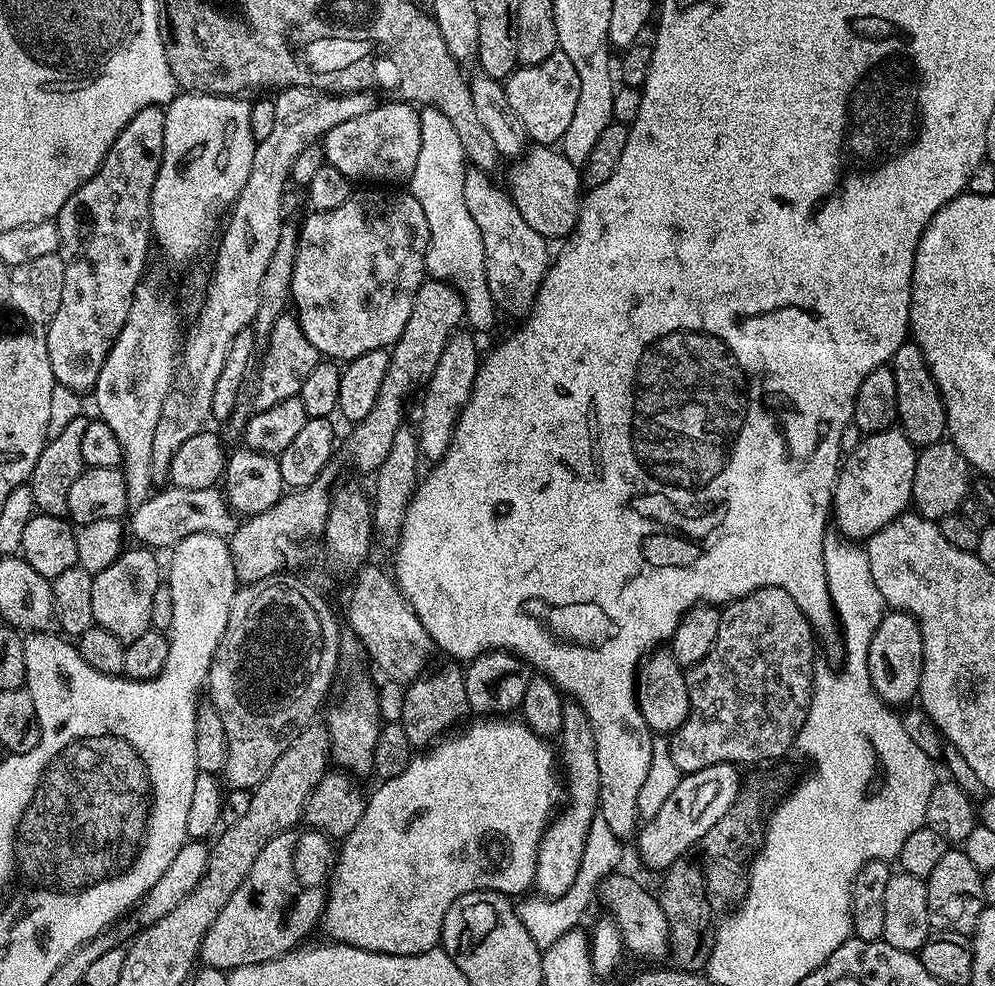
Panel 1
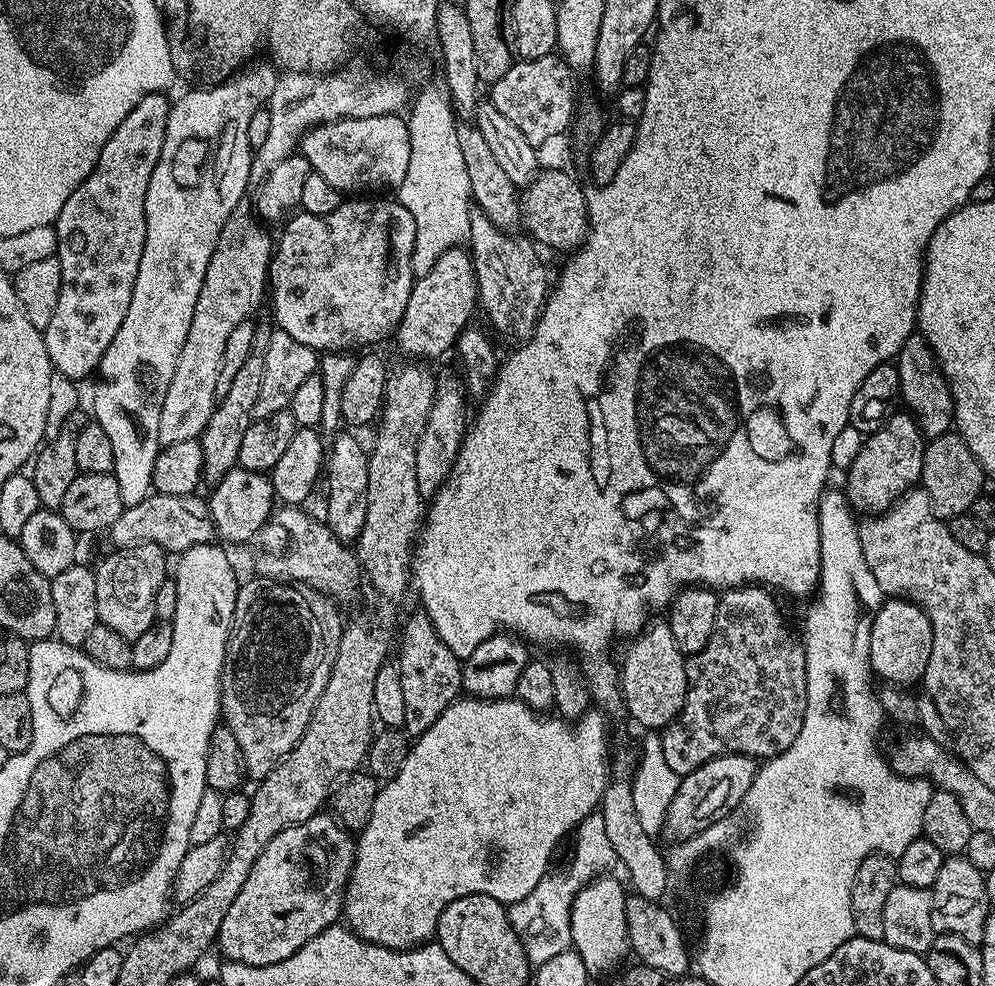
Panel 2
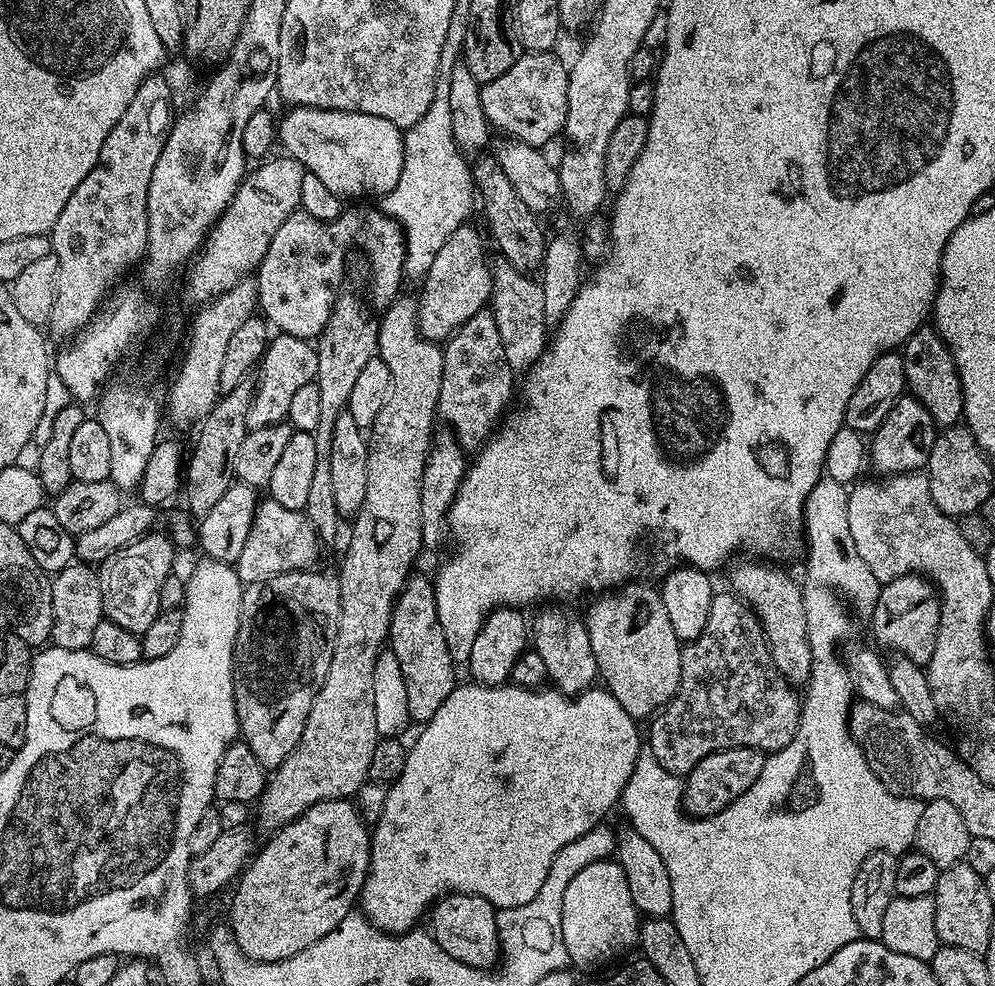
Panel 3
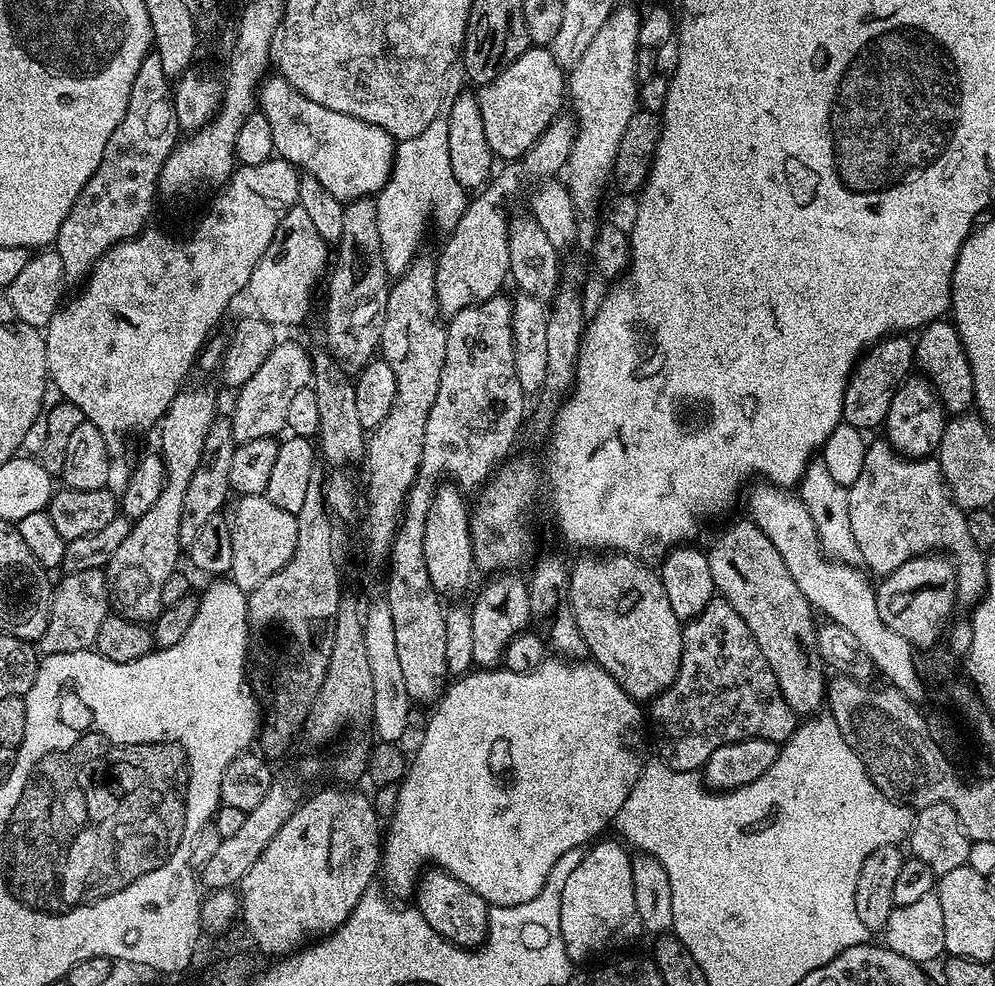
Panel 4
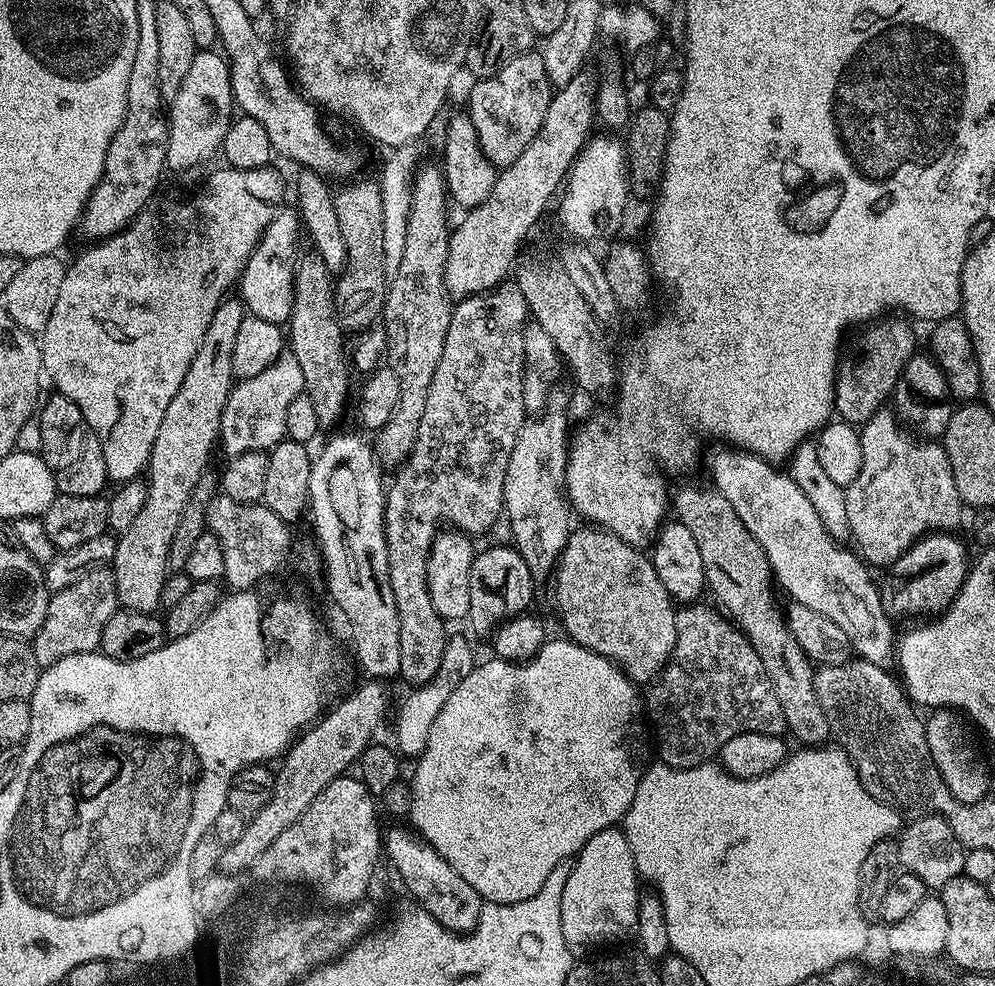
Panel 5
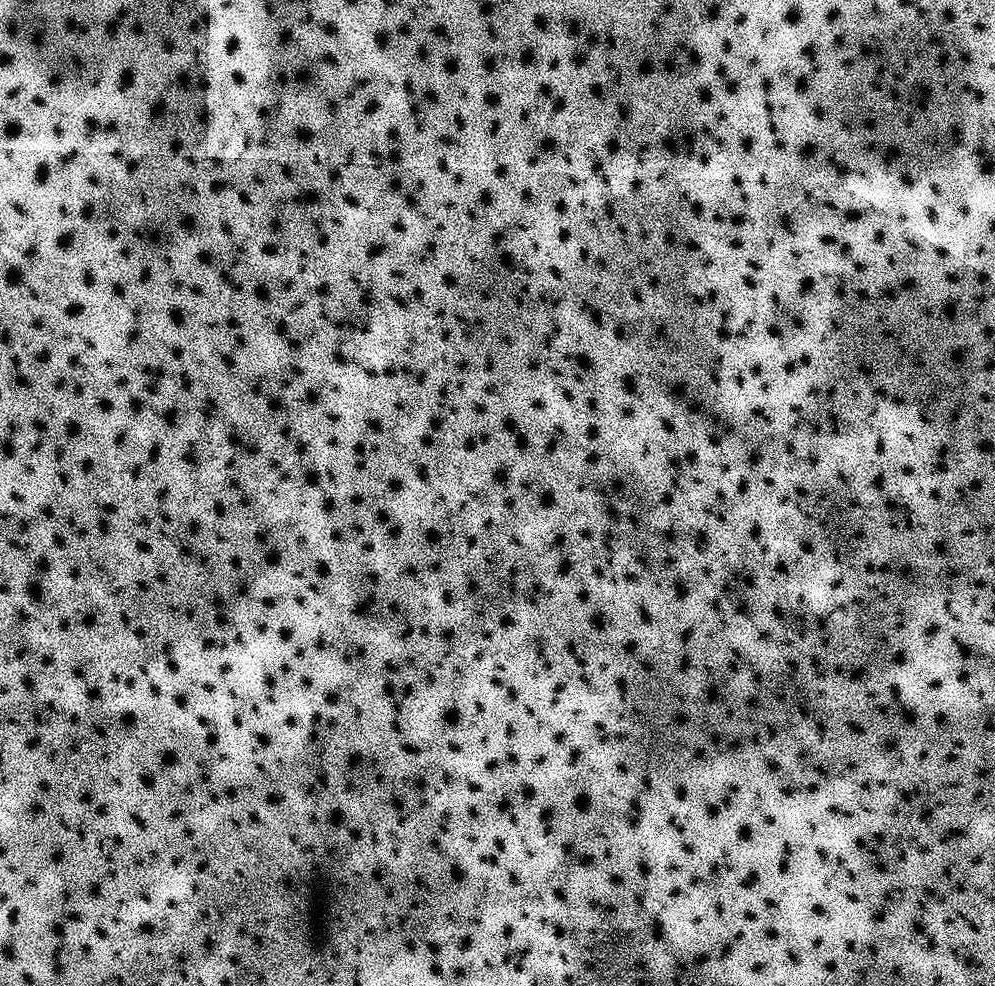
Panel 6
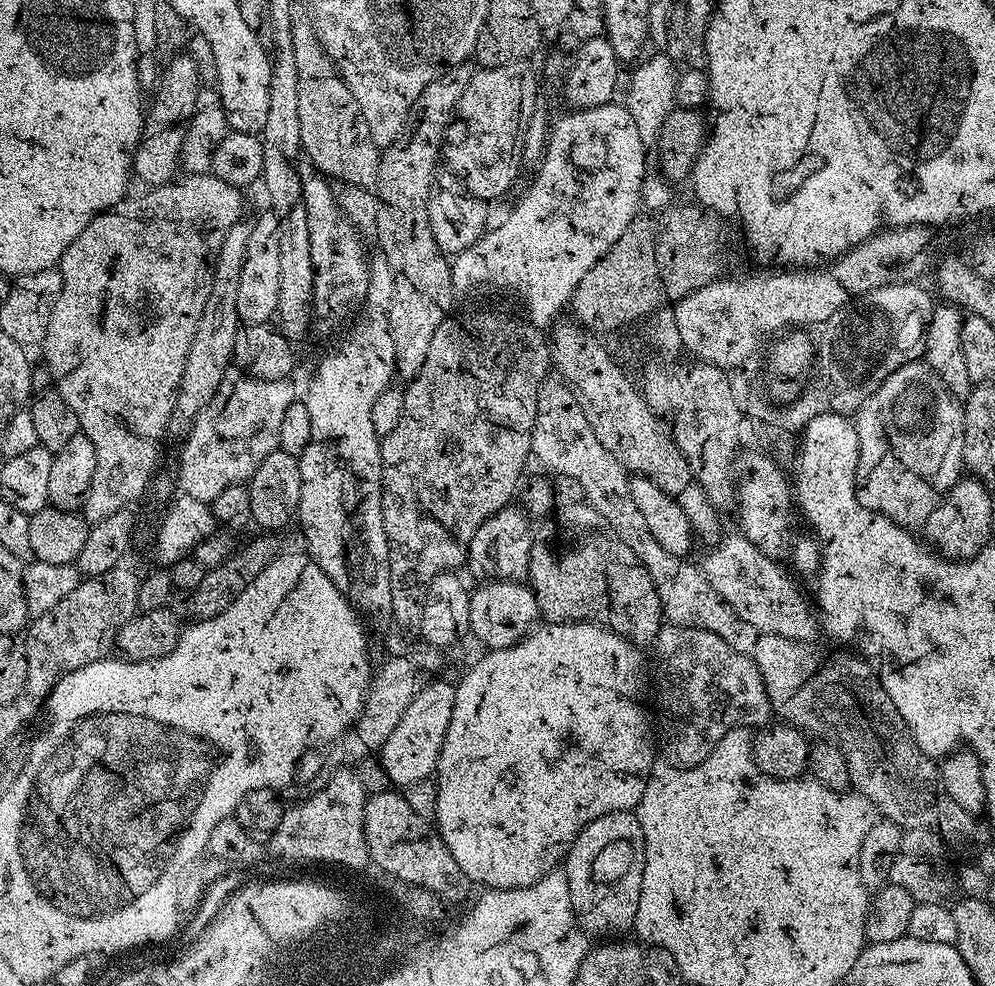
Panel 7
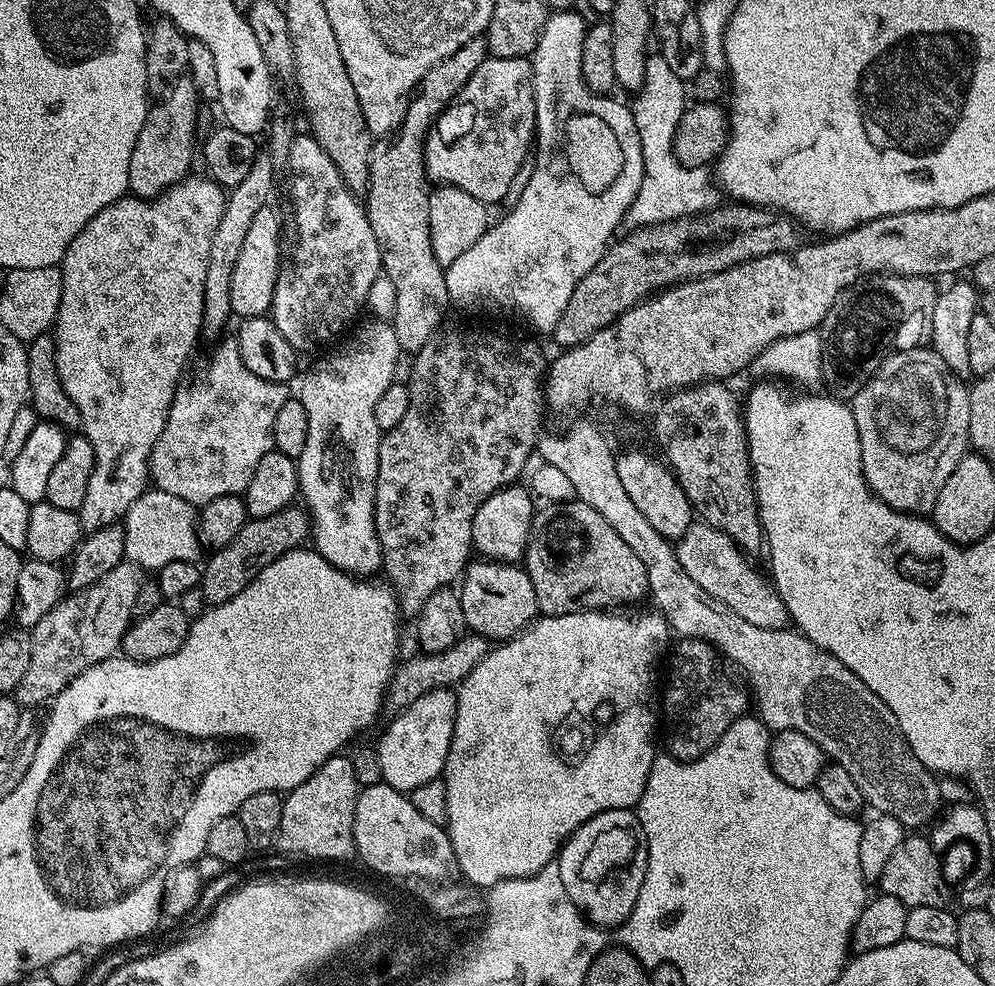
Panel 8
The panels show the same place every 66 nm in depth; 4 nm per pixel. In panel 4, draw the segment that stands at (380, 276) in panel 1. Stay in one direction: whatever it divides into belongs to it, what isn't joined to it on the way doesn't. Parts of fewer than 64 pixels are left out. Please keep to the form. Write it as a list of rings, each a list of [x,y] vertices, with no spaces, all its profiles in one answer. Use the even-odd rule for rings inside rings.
[[[300,207],[291,208],[278,222],[278,230],[274,230],[274,238],[270,238],[270,246],[266,246],[266,254],[258,258],[258,266],[254,266],[254,274],[250,274],[250,282],[246,289],[246,296],[252,299],[255,315],[261,316],[273,326],[281,329],[288,328],[291,324],[300,324],[308,316],[308,311],[312,308],[312,295],[316,292],[316,287],[325,279],[330,268],[330,248],[329,241],[322,238],[318,226],[314,226],[314,221],[306,215],[306,210]]]

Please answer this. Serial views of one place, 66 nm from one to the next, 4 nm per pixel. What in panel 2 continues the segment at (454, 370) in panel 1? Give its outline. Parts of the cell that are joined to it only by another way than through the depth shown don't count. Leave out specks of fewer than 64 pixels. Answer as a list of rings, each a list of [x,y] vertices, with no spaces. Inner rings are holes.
[[[440,372],[436,377],[436,389],[434,390],[434,406],[430,406],[430,418],[426,418],[426,430],[422,430],[422,434],[418,438],[418,454],[414,461],[414,471],[418,477],[418,494],[421,501],[431,501],[432,497],[441,488],[446,481],[448,475],[452,472],[454,462],[458,458],[458,450],[464,441],[464,433],[470,423],[470,412],[468,416],[468,400],[469,393],[466,391],[466,385],[459,375],[456,376],[452,372]]]

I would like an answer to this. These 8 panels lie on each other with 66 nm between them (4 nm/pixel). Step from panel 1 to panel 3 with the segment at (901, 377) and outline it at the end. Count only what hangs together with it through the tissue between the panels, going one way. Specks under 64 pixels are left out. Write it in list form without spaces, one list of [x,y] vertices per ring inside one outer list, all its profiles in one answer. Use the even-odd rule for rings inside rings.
[[[921,326],[910,334],[910,338],[902,345],[902,355],[904,358],[904,379],[911,393],[915,395],[930,410],[934,422],[940,428],[950,428],[957,423],[964,414],[964,395],[962,394],[962,382],[956,369],[956,363],[952,357],[952,349],[946,341],[941,338],[940,333],[932,326]]]

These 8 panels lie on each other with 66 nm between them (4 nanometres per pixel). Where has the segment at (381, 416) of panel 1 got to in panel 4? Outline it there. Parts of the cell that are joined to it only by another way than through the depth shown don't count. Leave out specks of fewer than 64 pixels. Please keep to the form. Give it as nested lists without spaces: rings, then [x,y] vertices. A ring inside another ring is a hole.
[[[516,162],[509,163],[489,179],[483,190],[477,191],[468,201],[468,207],[458,222],[447,233],[448,241],[444,244],[436,261],[436,301],[440,307],[441,317],[451,318],[462,310],[475,304],[486,302],[492,296],[501,295],[504,279],[510,276],[510,246],[508,245],[508,226],[510,216],[507,208],[508,199],[524,184],[524,172]]]

